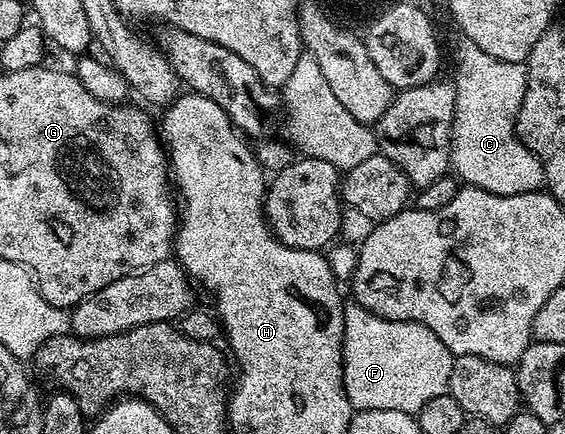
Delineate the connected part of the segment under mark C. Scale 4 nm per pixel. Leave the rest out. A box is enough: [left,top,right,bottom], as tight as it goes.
[451,38,544,196]

